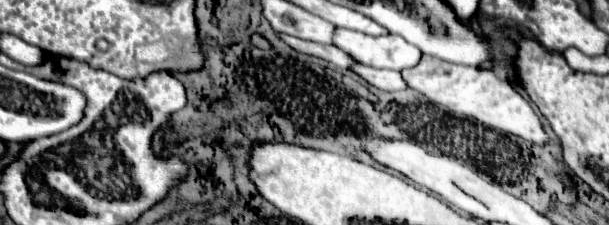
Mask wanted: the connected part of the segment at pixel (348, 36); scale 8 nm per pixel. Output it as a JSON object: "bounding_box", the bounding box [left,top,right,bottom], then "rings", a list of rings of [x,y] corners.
{"bounding_box":[332,28,420,70],"rings":[[[334,28],[336,34],[332,34],[332,42],[334,46],[338,46],[340,50],[344,50],[352,60],[372,66],[372,68],[388,68],[388,70],[404,70],[404,68],[412,68],[418,64],[420,60],[420,50],[412,44],[408,44],[404,38],[394,36],[394,34],[386,34],[386,36],[368,36],[368,34],[360,34],[356,30],[344,30],[344,28]]]}

